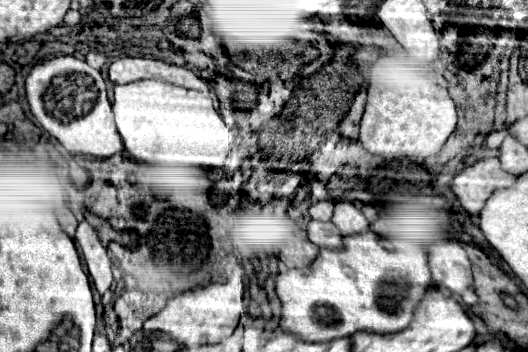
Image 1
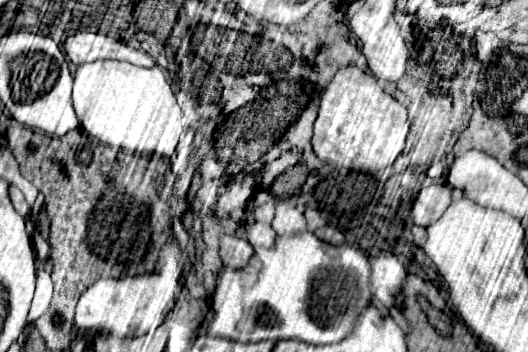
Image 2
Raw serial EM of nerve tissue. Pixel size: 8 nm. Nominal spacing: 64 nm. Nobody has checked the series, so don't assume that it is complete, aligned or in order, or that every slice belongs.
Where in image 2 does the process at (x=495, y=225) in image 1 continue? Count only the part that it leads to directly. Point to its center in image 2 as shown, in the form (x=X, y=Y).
(x=481, y=252)

